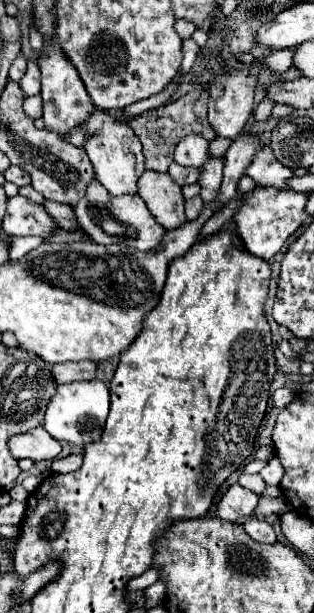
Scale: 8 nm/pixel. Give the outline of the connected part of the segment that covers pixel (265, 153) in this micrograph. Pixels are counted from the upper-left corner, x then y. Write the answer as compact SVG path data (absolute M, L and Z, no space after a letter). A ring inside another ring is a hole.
M268 144L256 154L254 162L250 164L250 170L246 172L250 178L256 180L258 186L272 186L278 190L288 190L288 180L294 176L294 172L286 166L282 166L274 154L270 154Z

